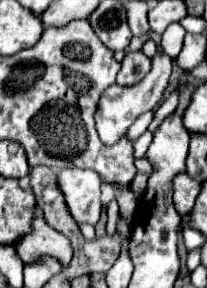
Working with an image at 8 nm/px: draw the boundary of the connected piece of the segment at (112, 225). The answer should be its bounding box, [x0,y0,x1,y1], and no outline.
[108,199,118,235]

